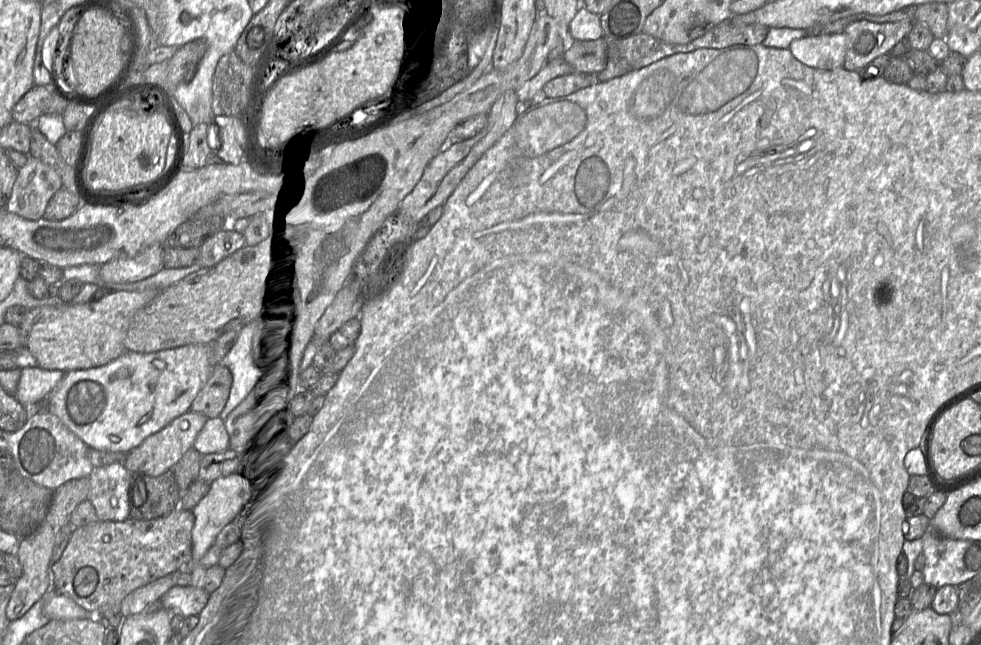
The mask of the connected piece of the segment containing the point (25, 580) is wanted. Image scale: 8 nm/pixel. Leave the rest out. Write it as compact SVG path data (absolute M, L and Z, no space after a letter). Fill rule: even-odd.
M45 520L33 532L21 537L17 556L22 564L23 573L15 582L15 588L6 607L6 615L10 621L22 617L38 600L42 599L51 587L51 557L56 530Z

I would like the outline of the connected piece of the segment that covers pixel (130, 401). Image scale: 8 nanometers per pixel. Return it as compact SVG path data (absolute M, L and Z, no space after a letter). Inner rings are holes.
M189 344L151 353L125 351L104 366L66 372L48 397L47 411L55 414L88 447L99 451L128 453L147 437L188 412L214 367L209 361L207 344Z

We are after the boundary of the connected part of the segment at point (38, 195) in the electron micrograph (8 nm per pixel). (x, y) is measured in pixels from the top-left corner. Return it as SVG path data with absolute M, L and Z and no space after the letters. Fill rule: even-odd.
M29 154L27 163L18 169L5 209L26 219L40 219L49 200L61 188L57 171Z

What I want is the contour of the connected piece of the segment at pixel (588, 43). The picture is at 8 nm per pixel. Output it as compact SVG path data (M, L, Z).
M574 40L565 52L565 60L575 73L597 75L607 65L607 40Z

